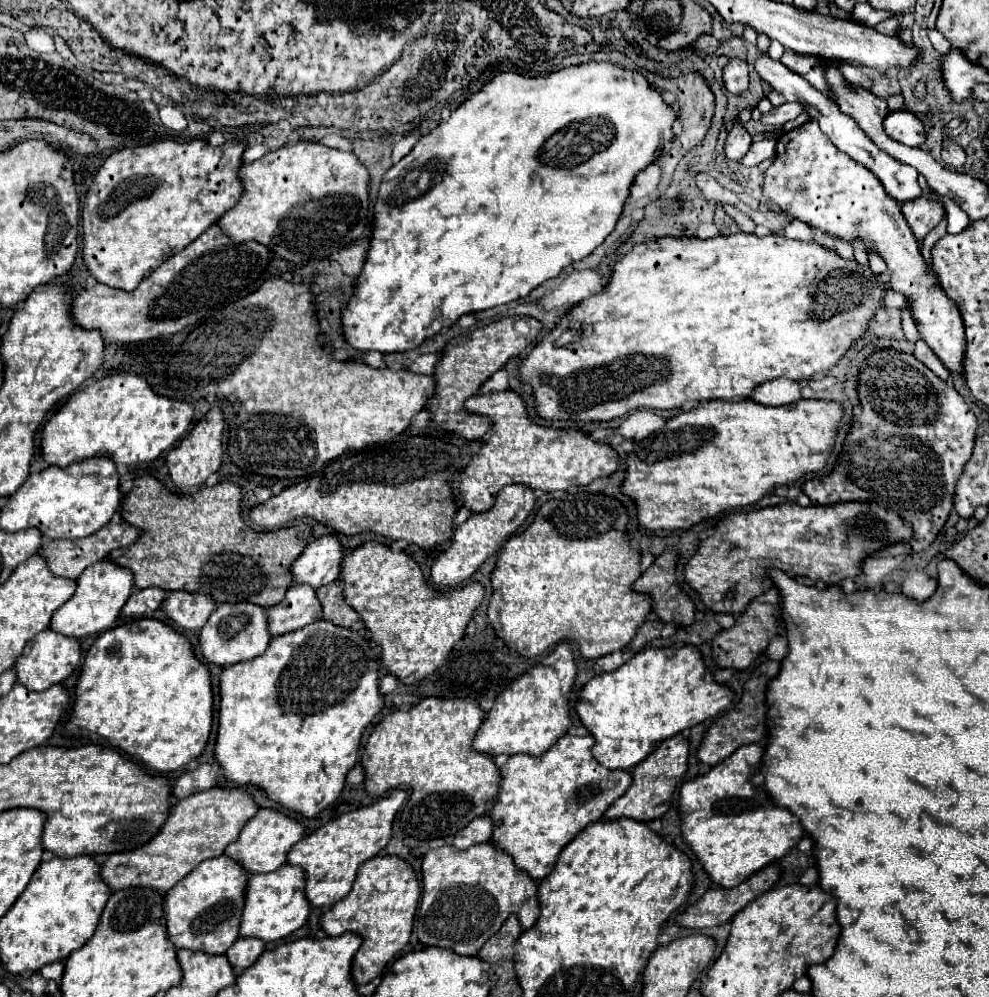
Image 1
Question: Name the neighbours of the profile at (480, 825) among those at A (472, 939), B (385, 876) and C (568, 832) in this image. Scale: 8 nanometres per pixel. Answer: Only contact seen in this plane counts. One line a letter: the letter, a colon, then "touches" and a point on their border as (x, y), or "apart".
A: touches (469, 847)
B: apart
C: touches (493, 825)

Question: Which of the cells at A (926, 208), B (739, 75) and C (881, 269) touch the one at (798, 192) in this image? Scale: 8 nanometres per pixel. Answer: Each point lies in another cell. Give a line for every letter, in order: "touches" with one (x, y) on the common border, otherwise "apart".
A: touches (907, 223)
B: apart
C: touches (882, 258)

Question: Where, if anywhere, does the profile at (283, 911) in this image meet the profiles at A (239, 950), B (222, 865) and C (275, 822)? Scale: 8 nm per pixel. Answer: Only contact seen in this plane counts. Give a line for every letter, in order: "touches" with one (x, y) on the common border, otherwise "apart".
A: touches (256, 938)
B: touches (243, 905)
C: touches (268, 872)

